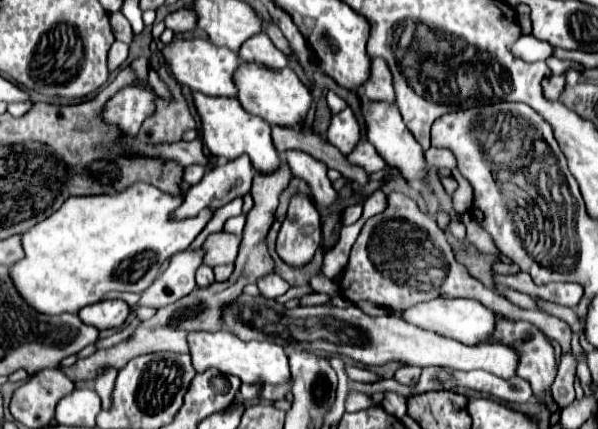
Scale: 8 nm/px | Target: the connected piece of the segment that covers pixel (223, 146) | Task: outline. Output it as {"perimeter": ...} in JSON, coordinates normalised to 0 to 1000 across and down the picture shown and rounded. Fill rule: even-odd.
{"perimeter":[[[324,217],[324,240],[328,240],[328,254],[331,254],[334,277],[338,277],[341,329],[358,366],[385,375],[385,371],[395,371],[408,357],[418,366],[421,389],[431,403],[452,408],[455,399],[468,394],[472,371],[455,333],[452,291],[441,277],[435,277],[431,268],[408,259],[408,249],[401,249],[398,231],[391,231],[391,226],[348,226],[338,217]]]}

